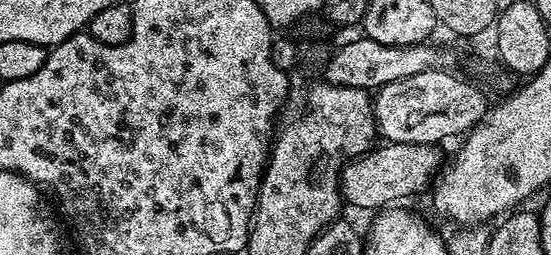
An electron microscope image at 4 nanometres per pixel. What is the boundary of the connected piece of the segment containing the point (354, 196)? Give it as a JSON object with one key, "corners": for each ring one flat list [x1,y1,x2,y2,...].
{"corners":[[384,142,367,154,350,159,343,166,343,170,339,172,339,194,343,196,344,204,352,203,363,211,371,211,370,213,407,201,403,199,417,194,423,186,426,188,436,172,444,166,443,149,434,143]]}

